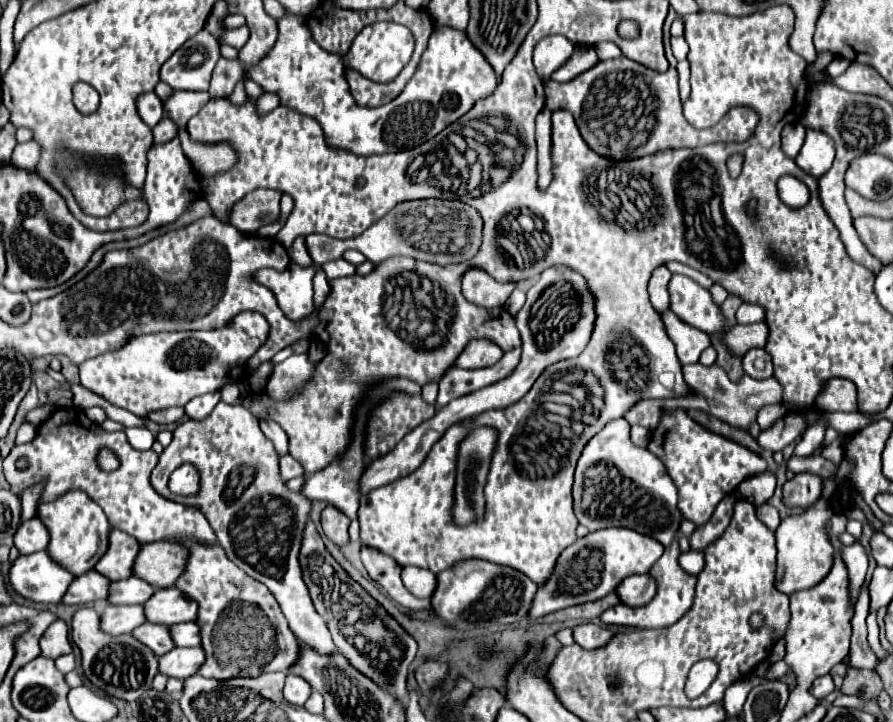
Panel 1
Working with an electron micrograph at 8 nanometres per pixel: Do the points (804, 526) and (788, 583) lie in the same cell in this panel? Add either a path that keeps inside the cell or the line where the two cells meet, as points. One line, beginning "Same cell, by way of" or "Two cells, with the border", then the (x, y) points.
Same cell, by way of (799, 555)

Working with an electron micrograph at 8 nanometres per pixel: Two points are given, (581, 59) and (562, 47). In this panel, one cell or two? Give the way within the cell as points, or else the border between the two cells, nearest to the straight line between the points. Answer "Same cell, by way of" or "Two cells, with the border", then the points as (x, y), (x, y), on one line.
Two cells, with the border (551, 79), (551, 75), (555, 71), (558, 71), (562, 66), (565, 66), (566, 62), (572, 57), (572, 54), (575, 50), (575, 45)

